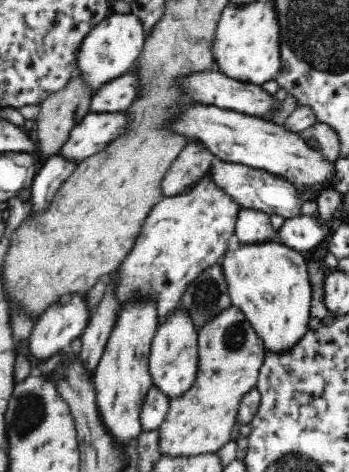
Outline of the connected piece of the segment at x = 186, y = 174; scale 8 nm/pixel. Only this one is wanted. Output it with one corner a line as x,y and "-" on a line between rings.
198,139
189,141
162,180
162,197
181,193
187,186
194,184
215,160
215,154
205,144

